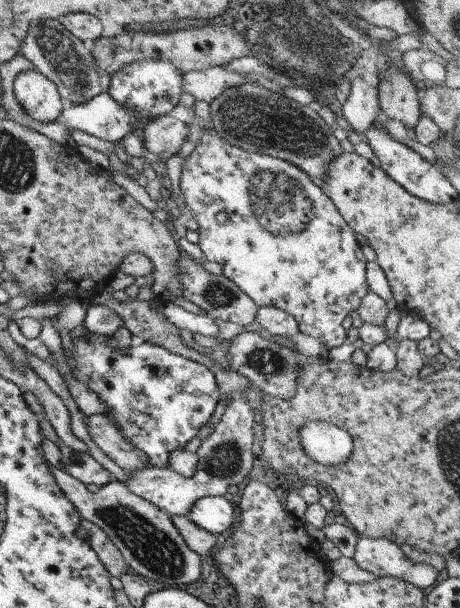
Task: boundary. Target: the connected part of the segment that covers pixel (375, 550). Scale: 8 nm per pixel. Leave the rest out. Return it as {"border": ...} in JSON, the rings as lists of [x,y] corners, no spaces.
{"border":[[[358,537],[353,560],[356,566],[374,576],[394,577],[423,590],[442,577],[428,564],[410,562],[399,545],[384,537]]]}

